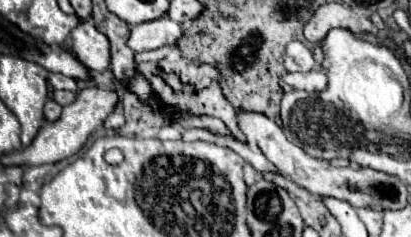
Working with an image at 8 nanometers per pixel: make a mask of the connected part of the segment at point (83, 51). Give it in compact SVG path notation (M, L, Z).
M83 20L79 26L71 30L73 36L73 50L83 66L93 72L103 72L109 68L111 54L109 54L109 40L101 34L91 20Z

